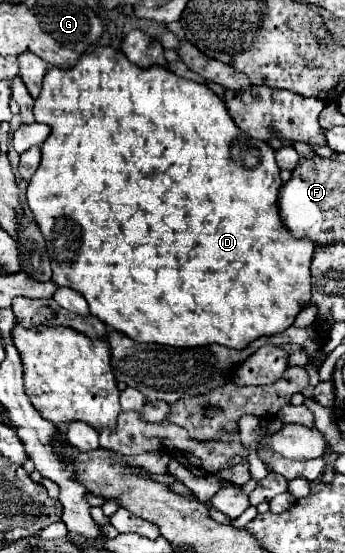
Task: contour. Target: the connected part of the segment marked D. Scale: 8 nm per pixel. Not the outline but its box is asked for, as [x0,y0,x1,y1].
[26,46,312,350]

